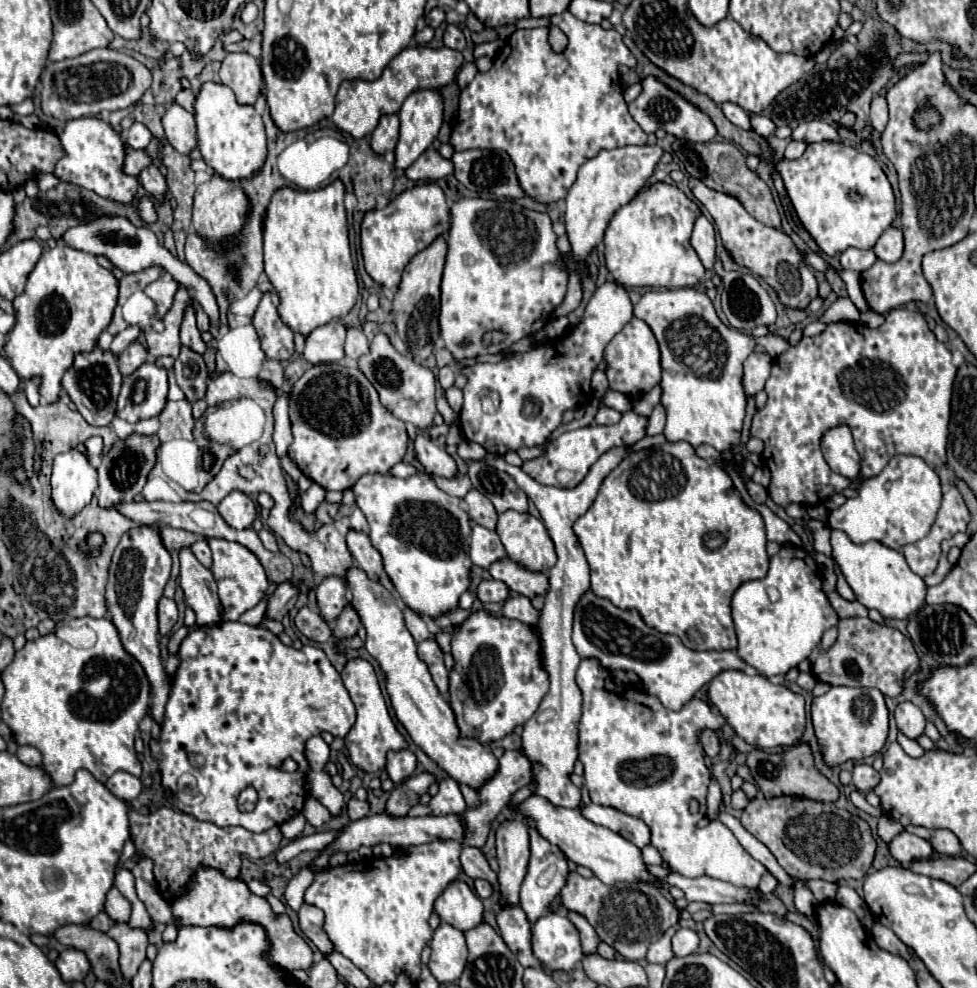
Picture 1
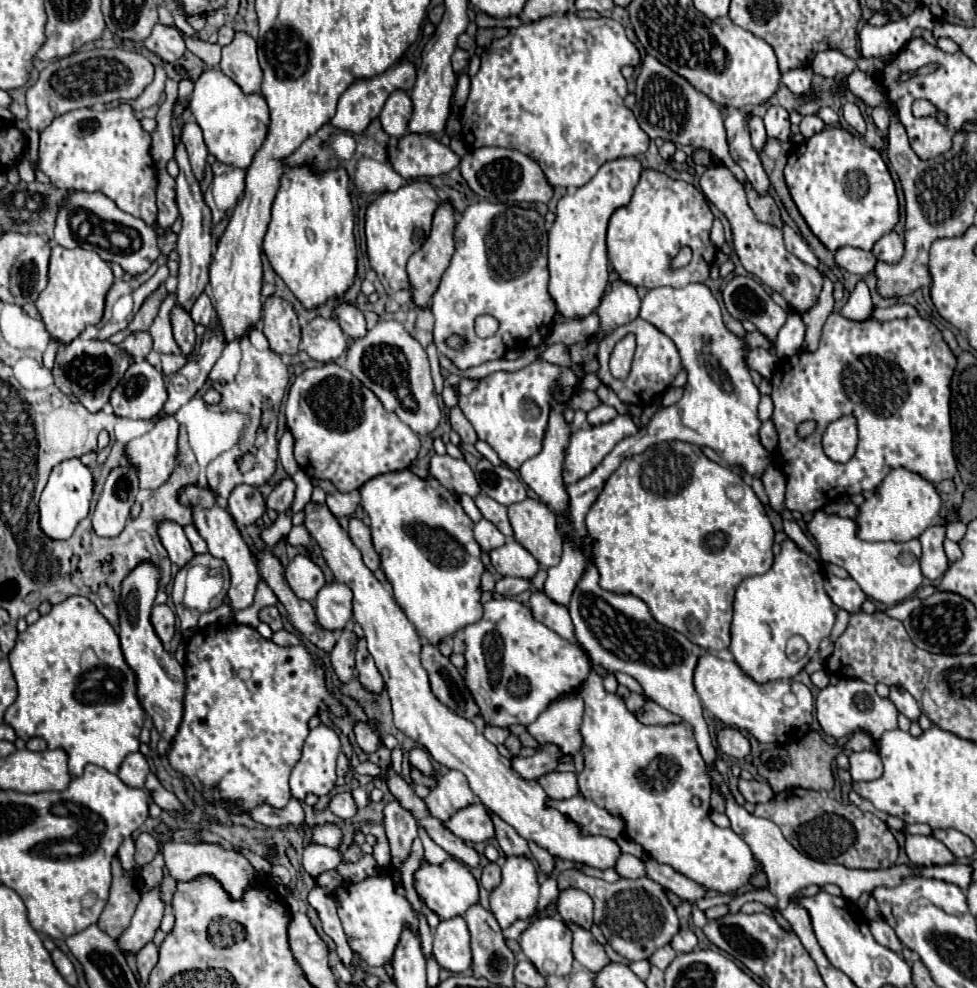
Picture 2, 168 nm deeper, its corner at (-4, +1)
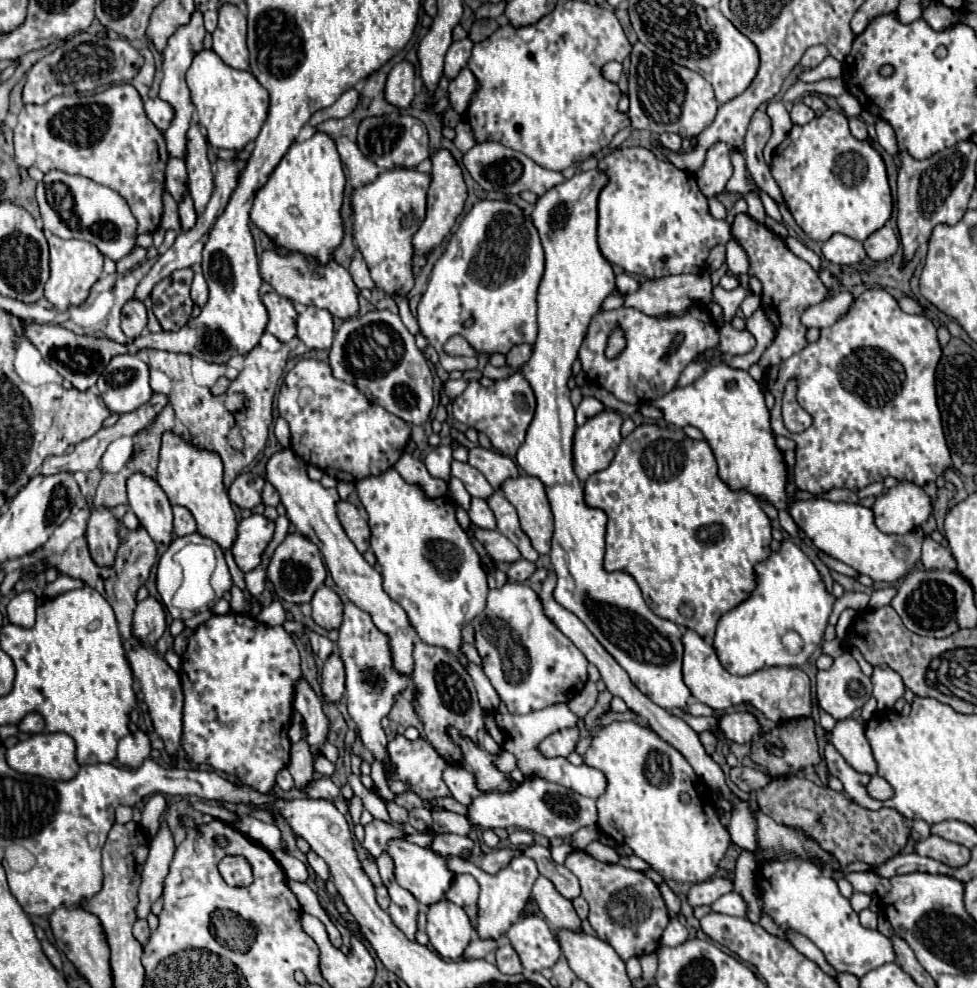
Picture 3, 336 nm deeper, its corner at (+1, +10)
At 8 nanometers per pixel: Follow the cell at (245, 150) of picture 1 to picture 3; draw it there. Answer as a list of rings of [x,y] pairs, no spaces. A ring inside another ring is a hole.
[[[202,49],[192,61],[186,81],[196,107],[198,123],[206,127],[212,147],[240,151],[258,137],[268,115],[268,93],[262,85],[258,85],[250,71],[234,69],[226,65],[212,49]]]

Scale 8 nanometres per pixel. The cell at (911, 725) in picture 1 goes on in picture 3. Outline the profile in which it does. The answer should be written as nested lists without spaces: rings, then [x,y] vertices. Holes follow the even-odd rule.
[[[888,665],[874,667],[872,685],[874,685],[874,697],[878,703],[878,711],[894,709],[894,703],[898,699],[902,699],[902,695],[904,695],[902,677],[894,669],[890,669]]]

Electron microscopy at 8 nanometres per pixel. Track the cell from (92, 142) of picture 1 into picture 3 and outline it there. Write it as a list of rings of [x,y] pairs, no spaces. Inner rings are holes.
[[[130,83],[110,85],[106,91],[96,95],[60,95],[50,99],[46,105],[24,105],[14,127],[14,159],[22,167],[38,167],[48,173],[52,169],[74,173],[92,179],[94,183],[106,185],[120,193],[132,215],[136,217],[138,233],[154,233],[162,217],[162,195],[164,195],[164,169],[168,161],[164,135],[146,117],[142,99]]]

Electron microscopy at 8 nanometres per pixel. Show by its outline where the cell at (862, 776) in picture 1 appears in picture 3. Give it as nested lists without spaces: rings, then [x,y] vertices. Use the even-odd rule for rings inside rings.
[[[844,719],[836,721],[832,729],[832,745],[842,753],[842,757],[860,773],[876,773],[876,761],[872,749],[866,741],[864,721]]]

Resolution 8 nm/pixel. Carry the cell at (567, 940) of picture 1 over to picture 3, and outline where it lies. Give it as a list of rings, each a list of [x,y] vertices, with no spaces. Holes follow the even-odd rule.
[[[528,915],[516,921],[506,935],[526,971],[542,971],[552,967],[562,957],[554,933],[538,915]]]

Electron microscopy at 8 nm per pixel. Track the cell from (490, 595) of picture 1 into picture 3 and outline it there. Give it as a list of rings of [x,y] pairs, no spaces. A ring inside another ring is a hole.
[[[518,559],[516,563],[512,563],[510,571],[508,571],[508,577],[510,581],[518,581],[518,583],[524,583],[526,579],[530,579],[530,575],[536,571],[536,565],[532,561],[526,561],[526,559]]]

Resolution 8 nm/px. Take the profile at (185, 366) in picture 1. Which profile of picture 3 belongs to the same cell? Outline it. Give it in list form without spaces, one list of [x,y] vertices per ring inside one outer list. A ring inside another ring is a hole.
[[[186,267],[186,269],[174,271],[170,277],[154,285],[150,293],[152,311],[164,331],[178,331],[190,319],[190,313],[194,307],[190,299],[192,277],[194,277],[194,271]]]

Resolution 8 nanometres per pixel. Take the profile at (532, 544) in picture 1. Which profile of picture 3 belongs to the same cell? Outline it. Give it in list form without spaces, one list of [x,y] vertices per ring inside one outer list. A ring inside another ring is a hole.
[[[530,475],[506,479],[502,483],[502,493],[516,507],[520,527],[530,537],[532,547],[538,553],[548,553],[554,533],[554,519],[542,481]]]

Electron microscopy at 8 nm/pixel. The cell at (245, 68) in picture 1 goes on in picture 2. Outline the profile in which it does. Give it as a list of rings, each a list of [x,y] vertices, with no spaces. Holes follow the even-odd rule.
[[[237,32],[233,42],[229,46],[223,46],[223,58],[219,68],[245,94],[259,92],[263,70],[257,62],[257,44],[249,34]]]

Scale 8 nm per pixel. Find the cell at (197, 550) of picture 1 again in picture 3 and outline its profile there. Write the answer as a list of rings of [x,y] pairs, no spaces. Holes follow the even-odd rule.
[[[174,505],[172,511],[174,511],[174,533],[178,537],[184,537],[184,535],[190,535],[196,531],[196,521],[186,507]]]

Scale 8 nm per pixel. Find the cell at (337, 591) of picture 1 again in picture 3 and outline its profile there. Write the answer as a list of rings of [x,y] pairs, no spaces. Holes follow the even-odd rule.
[[[322,585],[312,599],[312,619],[318,627],[332,631],[342,625],[342,599],[326,585]]]

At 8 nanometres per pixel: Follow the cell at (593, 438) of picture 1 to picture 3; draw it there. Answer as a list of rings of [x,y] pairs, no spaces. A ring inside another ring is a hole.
[[[610,409],[590,417],[574,435],[574,471],[580,481],[606,469],[622,441],[622,415]]]

